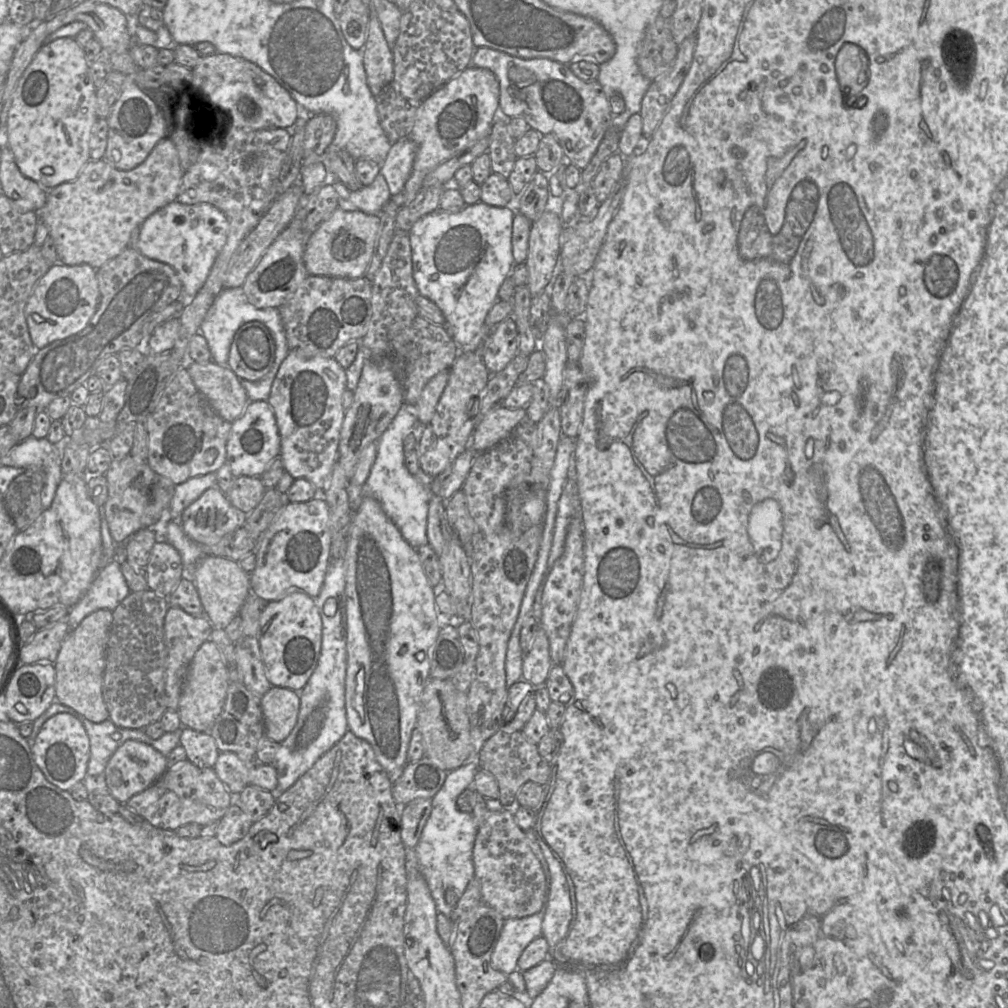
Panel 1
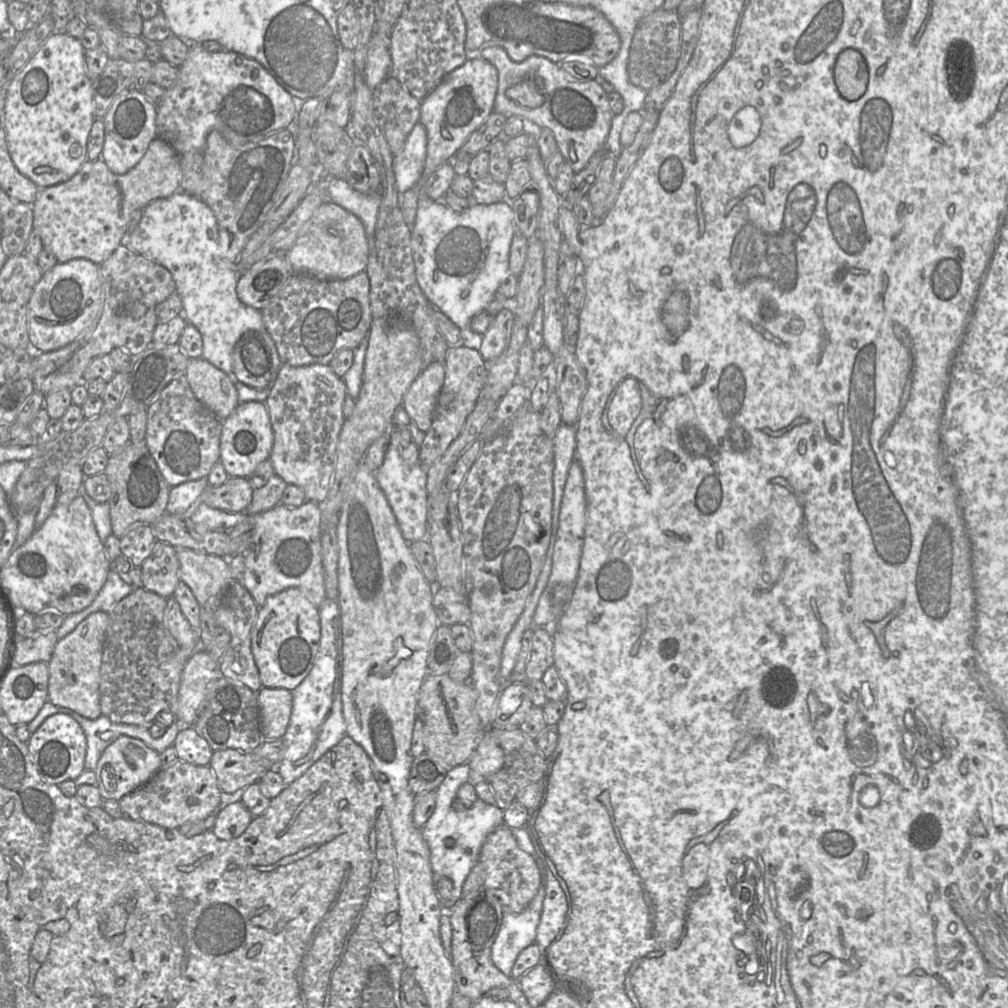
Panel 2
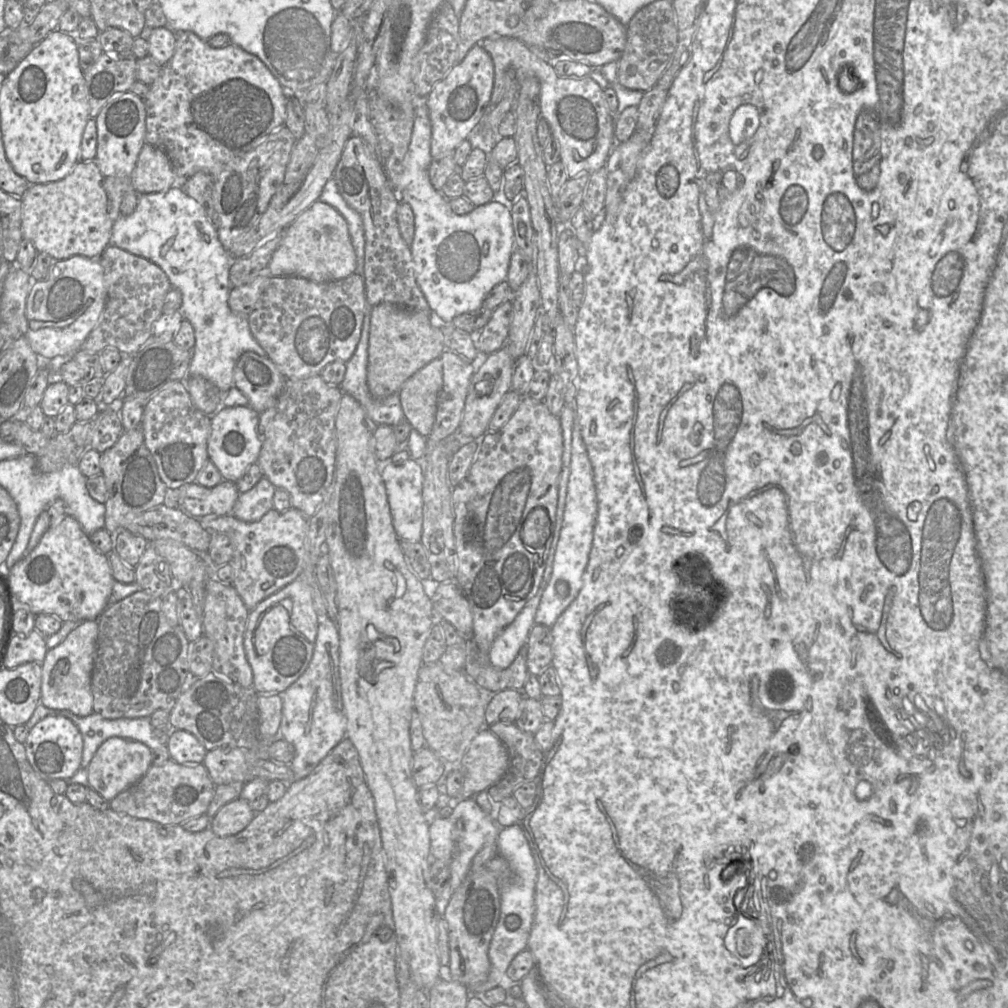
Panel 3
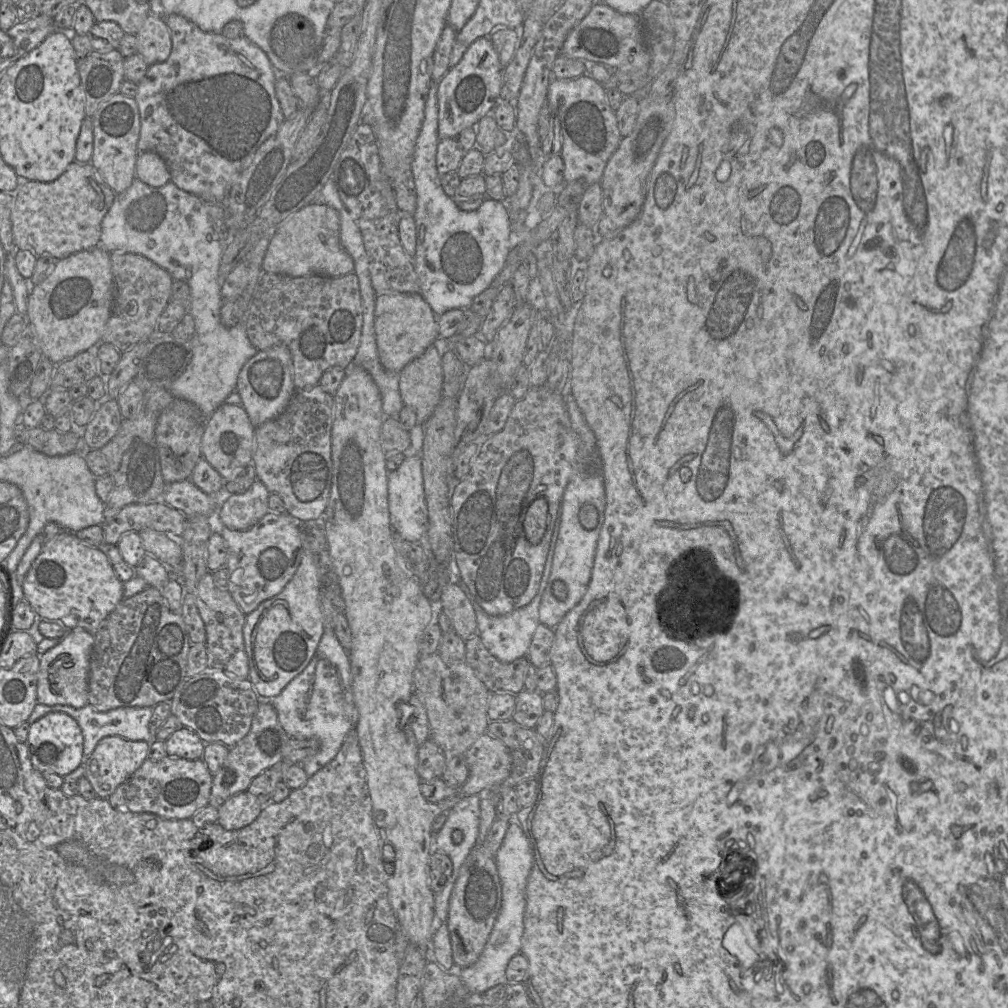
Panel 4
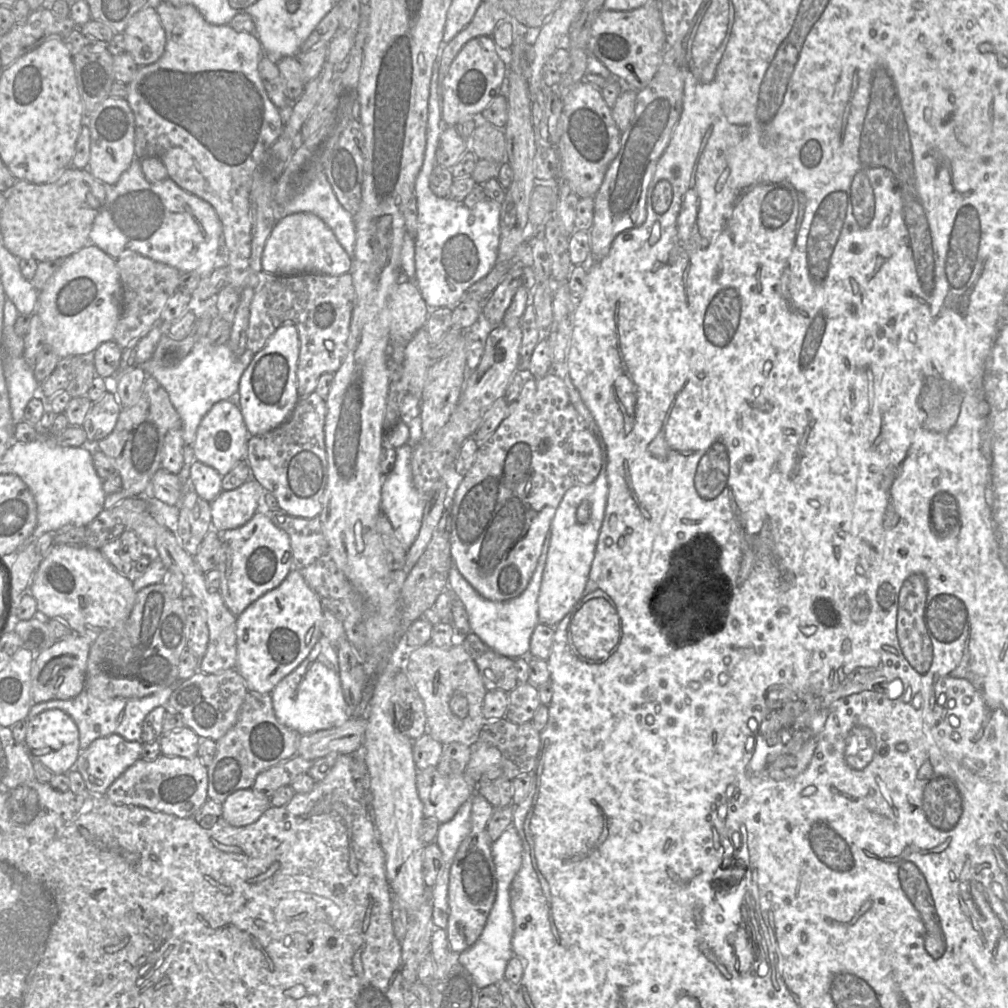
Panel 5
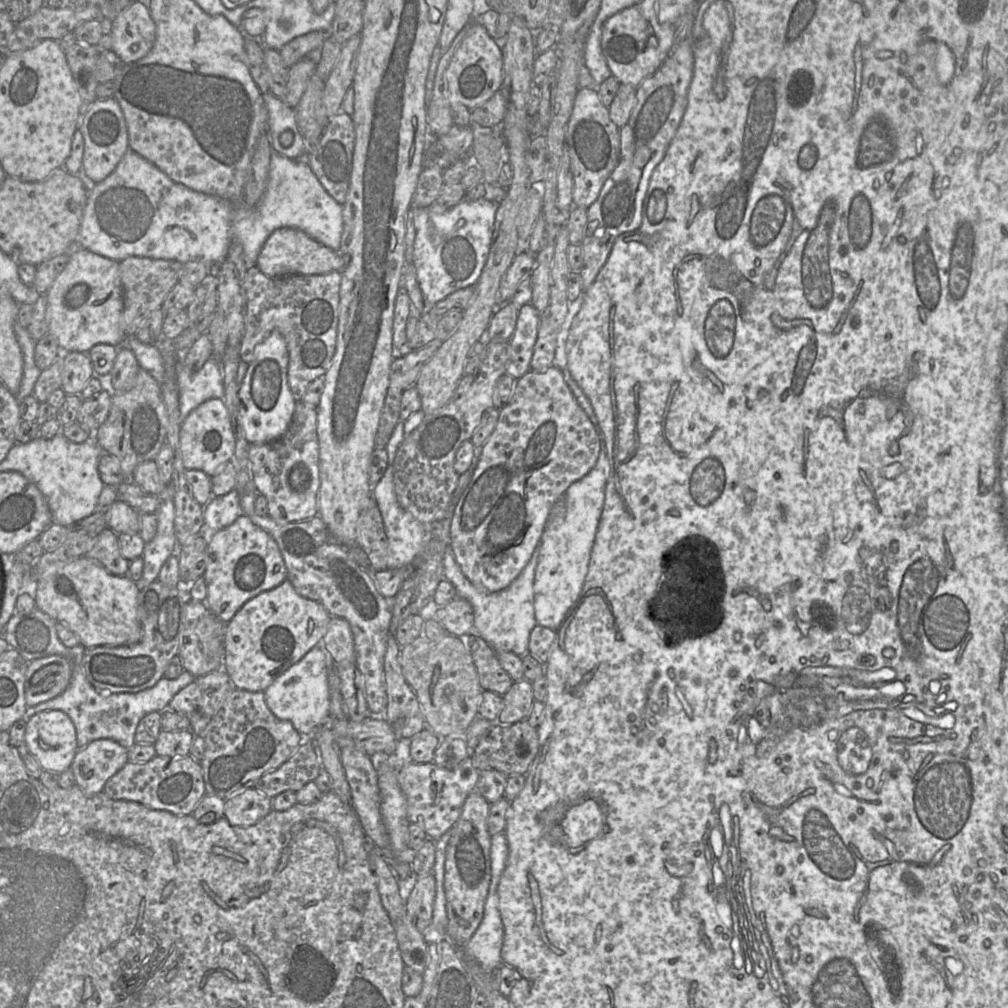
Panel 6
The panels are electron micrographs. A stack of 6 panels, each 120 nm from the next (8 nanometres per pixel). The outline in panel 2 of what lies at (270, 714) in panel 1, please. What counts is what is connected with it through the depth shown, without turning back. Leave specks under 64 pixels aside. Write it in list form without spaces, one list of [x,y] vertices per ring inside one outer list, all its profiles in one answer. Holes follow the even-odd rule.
[[[262,686],[257,696],[263,740],[282,739],[292,712],[292,692],[284,688]]]

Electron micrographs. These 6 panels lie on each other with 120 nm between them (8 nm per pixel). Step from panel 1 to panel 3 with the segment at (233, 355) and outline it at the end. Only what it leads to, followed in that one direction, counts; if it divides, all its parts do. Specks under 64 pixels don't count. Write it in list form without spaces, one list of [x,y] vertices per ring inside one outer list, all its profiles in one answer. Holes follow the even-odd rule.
[[[246,351],[234,368],[234,386],[248,399],[248,405],[258,414],[270,408],[279,395],[285,377],[267,356]]]

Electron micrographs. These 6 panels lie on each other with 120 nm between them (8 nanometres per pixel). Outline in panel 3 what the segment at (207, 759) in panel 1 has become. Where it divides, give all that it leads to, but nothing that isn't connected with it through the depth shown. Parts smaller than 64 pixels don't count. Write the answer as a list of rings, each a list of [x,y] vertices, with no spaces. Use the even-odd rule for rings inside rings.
[[[173,729],[166,744],[170,759],[181,764],[202,763],[206,755],[204,745],[190,732]]]

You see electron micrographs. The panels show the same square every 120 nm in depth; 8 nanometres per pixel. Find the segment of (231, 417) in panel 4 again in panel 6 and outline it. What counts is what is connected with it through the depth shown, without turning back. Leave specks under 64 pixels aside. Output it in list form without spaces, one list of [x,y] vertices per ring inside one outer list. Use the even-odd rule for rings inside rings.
[[[212,398],[193,409],[181,423],[179,441],[182,462],[186,470],[201,470],[212,477],[229,462],[234,455],[235,435],[223,399]]]

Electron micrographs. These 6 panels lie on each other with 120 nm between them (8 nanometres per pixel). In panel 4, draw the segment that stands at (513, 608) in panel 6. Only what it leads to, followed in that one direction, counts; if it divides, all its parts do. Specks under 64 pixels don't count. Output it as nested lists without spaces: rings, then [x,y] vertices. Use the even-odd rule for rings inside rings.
[[[549,547],[539,589],[529,604],[503,616],[491,616],[474,603],[474,611],[477,618],[477,635],[480,636],[488,651],[501,662],[511,663],[516,659],[527,656],[528,654],[533,634],[540,623],[539,607],[551,573],[554,552],[555,547]]]

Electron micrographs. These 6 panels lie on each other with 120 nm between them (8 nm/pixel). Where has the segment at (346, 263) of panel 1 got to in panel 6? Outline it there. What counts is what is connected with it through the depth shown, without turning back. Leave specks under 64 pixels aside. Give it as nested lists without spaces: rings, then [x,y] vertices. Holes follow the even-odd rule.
[[[279,228],[265,241],[256,266],[268,277],[321,275],[332,271],[342,271],[345,267],[345,256],[322,245],[301,230]]]

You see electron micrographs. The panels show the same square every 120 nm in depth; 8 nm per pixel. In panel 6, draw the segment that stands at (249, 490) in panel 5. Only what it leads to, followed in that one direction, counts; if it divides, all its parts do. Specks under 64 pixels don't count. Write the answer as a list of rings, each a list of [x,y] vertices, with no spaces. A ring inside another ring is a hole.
[[[235,489],[222,496],[213,496],[203,509],[204,524],[214,531],[231,525],[242,514],[239,494]]]

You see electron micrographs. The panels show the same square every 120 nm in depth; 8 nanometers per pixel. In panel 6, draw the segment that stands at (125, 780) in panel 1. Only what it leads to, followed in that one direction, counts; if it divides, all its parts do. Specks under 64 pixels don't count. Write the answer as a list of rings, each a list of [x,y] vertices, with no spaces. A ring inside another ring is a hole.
[[[108,738],[96,739],[78,749],[70,769],[85,794],[103,791],[106,781],[128,762],[128,749]]]

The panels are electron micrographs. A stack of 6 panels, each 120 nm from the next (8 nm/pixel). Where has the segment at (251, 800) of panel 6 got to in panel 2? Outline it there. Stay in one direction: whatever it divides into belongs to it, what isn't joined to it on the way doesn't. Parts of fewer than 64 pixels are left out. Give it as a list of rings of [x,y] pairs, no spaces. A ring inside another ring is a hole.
[[[225,797],[225,803],[219,808],[213,828],[213,834],[221,840],[231,840],[240,836],[248,827],[253,816],[237,797]]]

